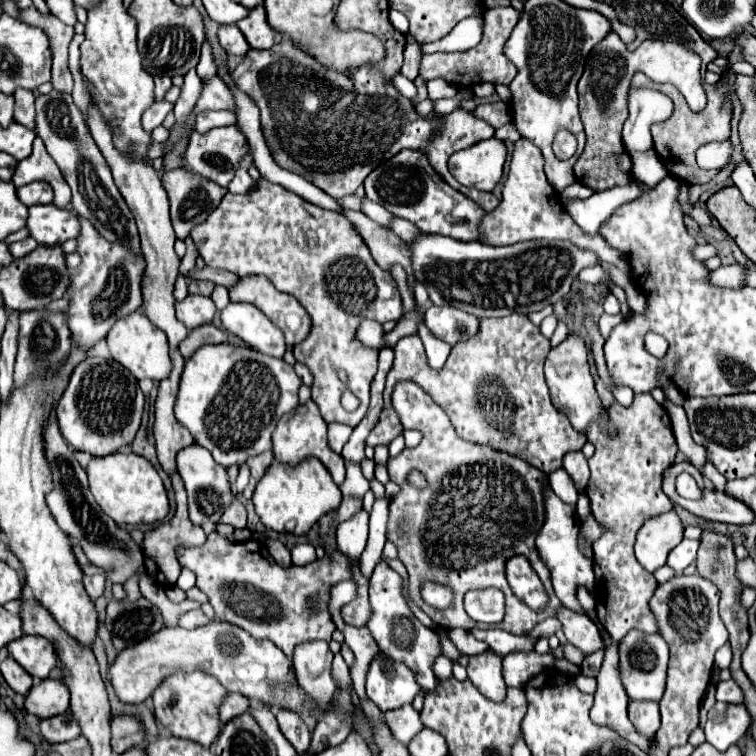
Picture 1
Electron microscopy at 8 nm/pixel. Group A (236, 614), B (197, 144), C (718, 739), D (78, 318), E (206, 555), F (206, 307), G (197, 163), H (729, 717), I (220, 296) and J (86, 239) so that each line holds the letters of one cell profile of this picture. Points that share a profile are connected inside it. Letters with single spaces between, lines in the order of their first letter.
A E
B G
C H
D J
F
I

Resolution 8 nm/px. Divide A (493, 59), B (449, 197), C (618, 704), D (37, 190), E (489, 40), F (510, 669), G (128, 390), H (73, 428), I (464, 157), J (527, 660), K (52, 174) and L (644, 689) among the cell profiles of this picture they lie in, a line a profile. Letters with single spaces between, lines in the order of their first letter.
A E
B
C
D
F J
G H
I
K
L

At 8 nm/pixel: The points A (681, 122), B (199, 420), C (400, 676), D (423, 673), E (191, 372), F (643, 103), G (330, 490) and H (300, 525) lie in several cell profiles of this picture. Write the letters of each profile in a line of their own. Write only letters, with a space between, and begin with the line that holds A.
A
B E
C
D
F
G H

